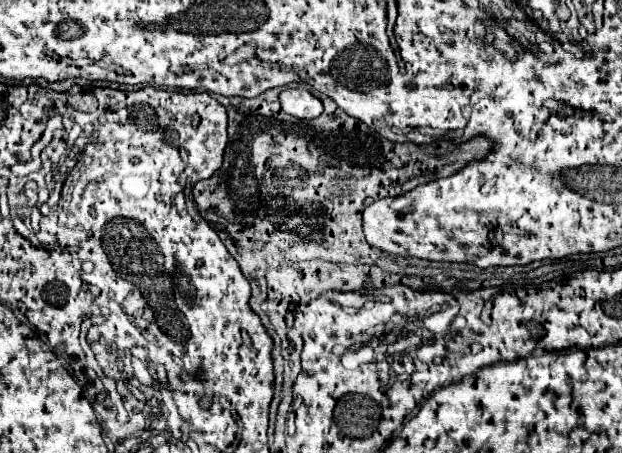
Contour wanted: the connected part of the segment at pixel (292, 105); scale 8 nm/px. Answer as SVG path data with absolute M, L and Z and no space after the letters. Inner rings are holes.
M288 87L280 93L280 103L282 109L298 119L316 119L324 107L318 97L314 97L308 89L304 87Z

